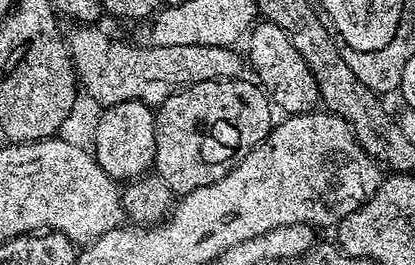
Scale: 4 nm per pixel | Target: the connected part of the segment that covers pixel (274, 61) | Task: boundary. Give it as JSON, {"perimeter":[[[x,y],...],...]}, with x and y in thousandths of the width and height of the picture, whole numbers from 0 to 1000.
{"perimeter":[[[643,83],[619,87],[593,140],[595,166],[595,238],[617,268],[614,298],[646,358],[648,381],[672,419],[677,408],[684,430],[749,423],[771,392],[766,309],[757,309],[757,279],[747,279],[747,249],[737,249],[728,204],[708,189],[708,170],[699,158],[699,143],[689,143],[682,113],[670,113],[670,98]]]}

